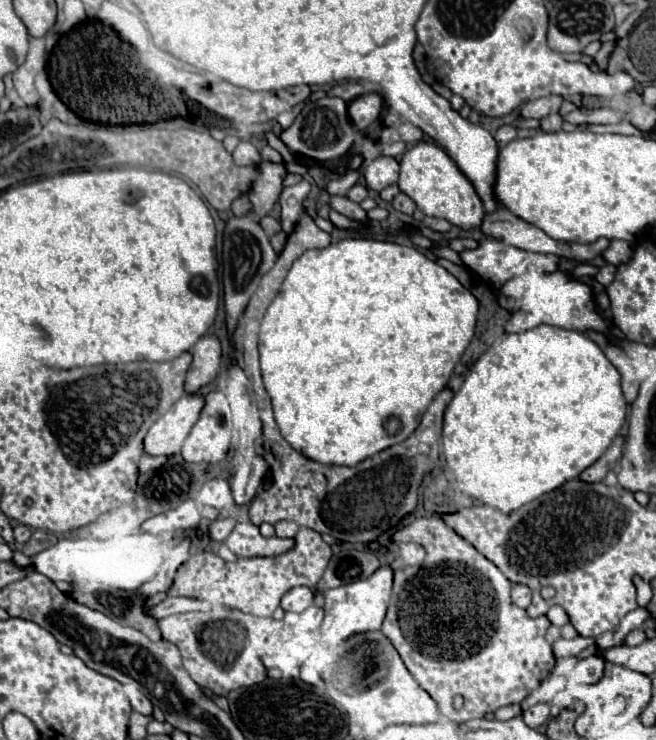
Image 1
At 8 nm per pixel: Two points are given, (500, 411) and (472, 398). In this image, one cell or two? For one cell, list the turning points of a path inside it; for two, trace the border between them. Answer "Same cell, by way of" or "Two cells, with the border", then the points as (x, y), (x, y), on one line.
Same cell, by way of (486, 405)

